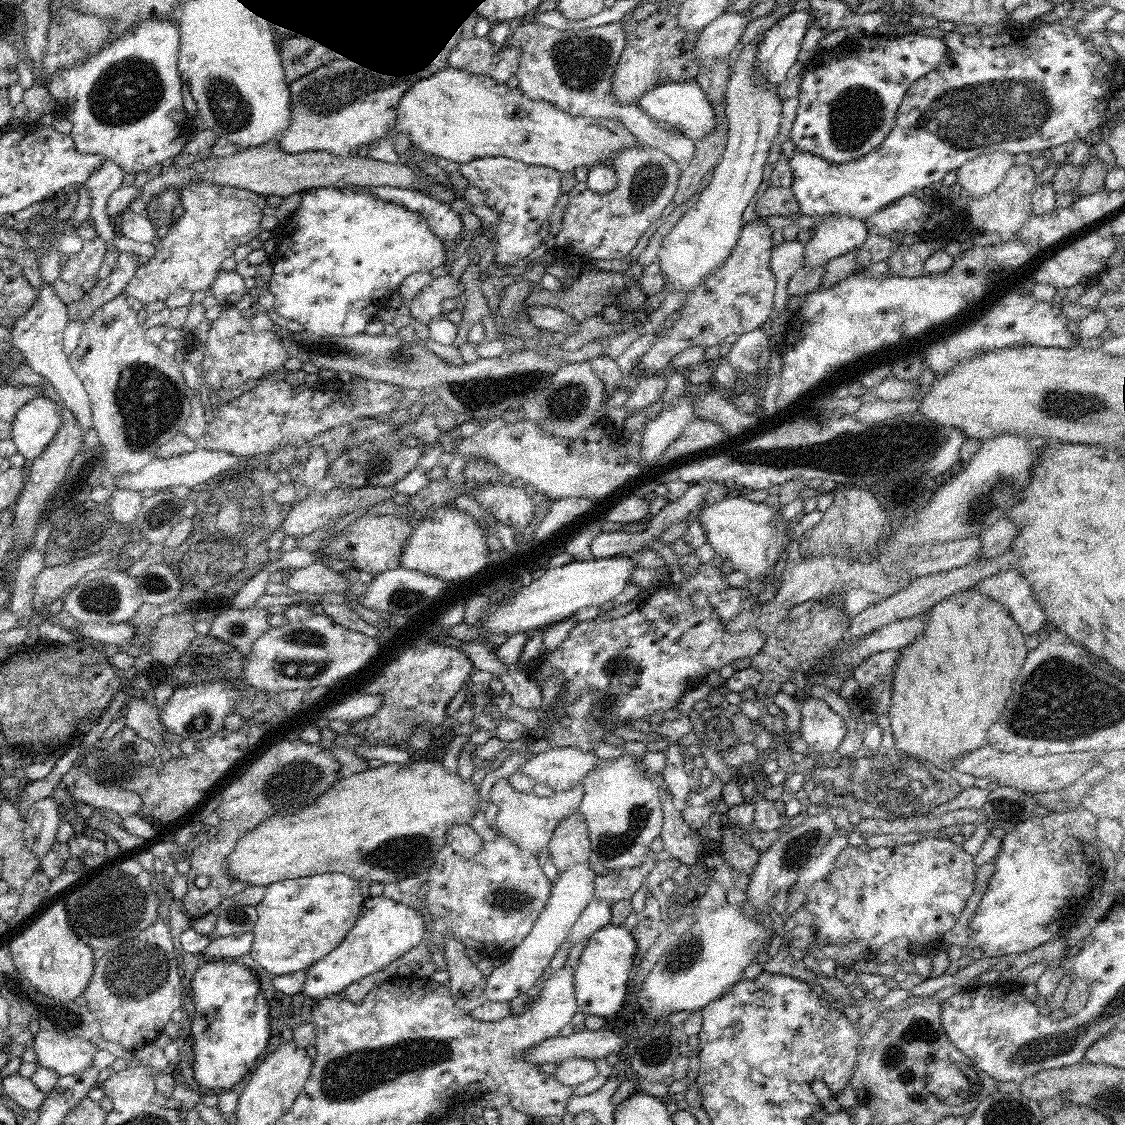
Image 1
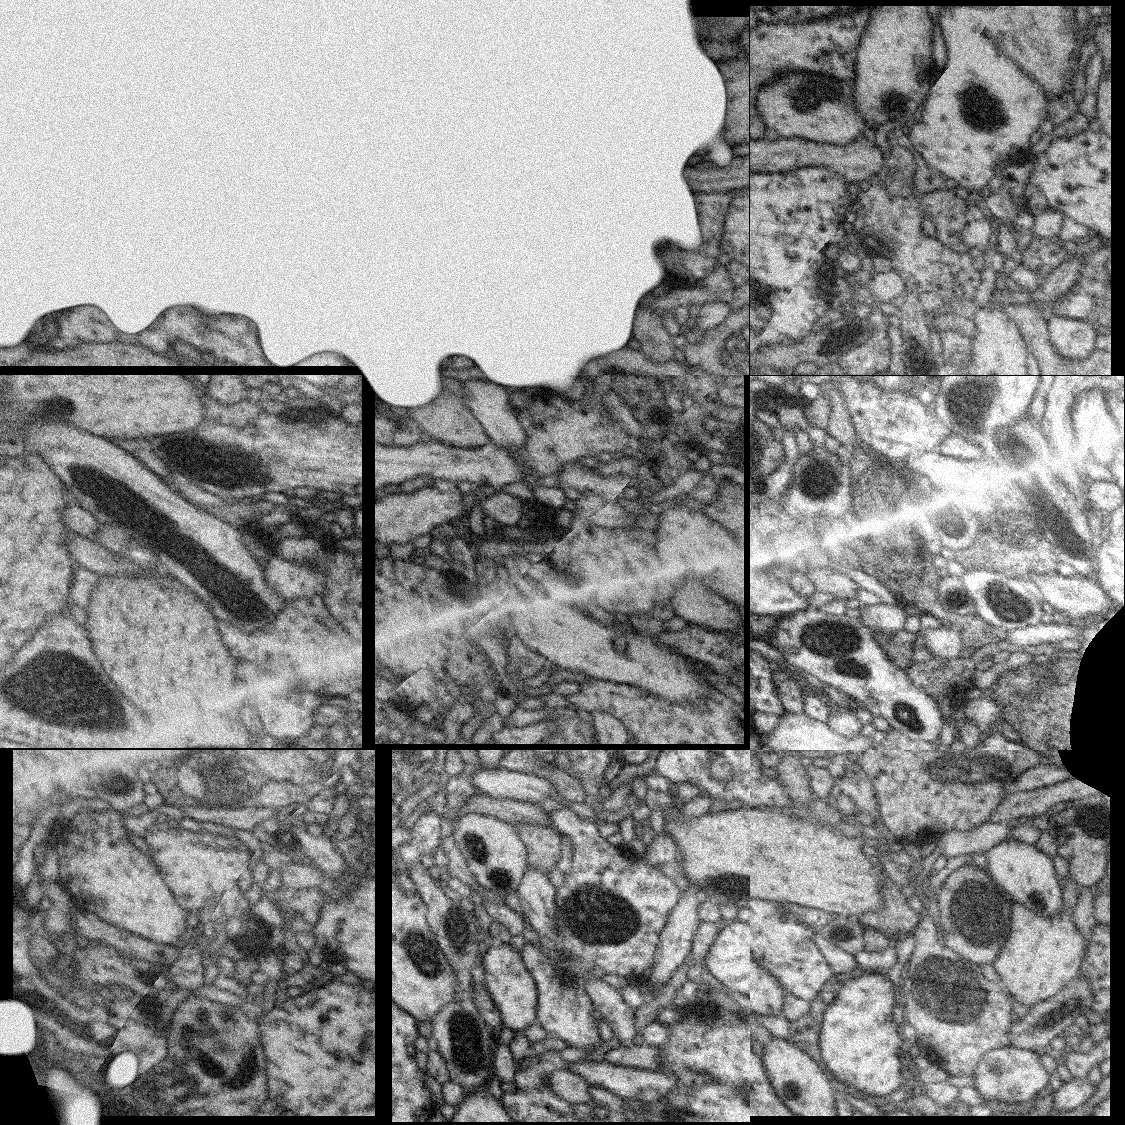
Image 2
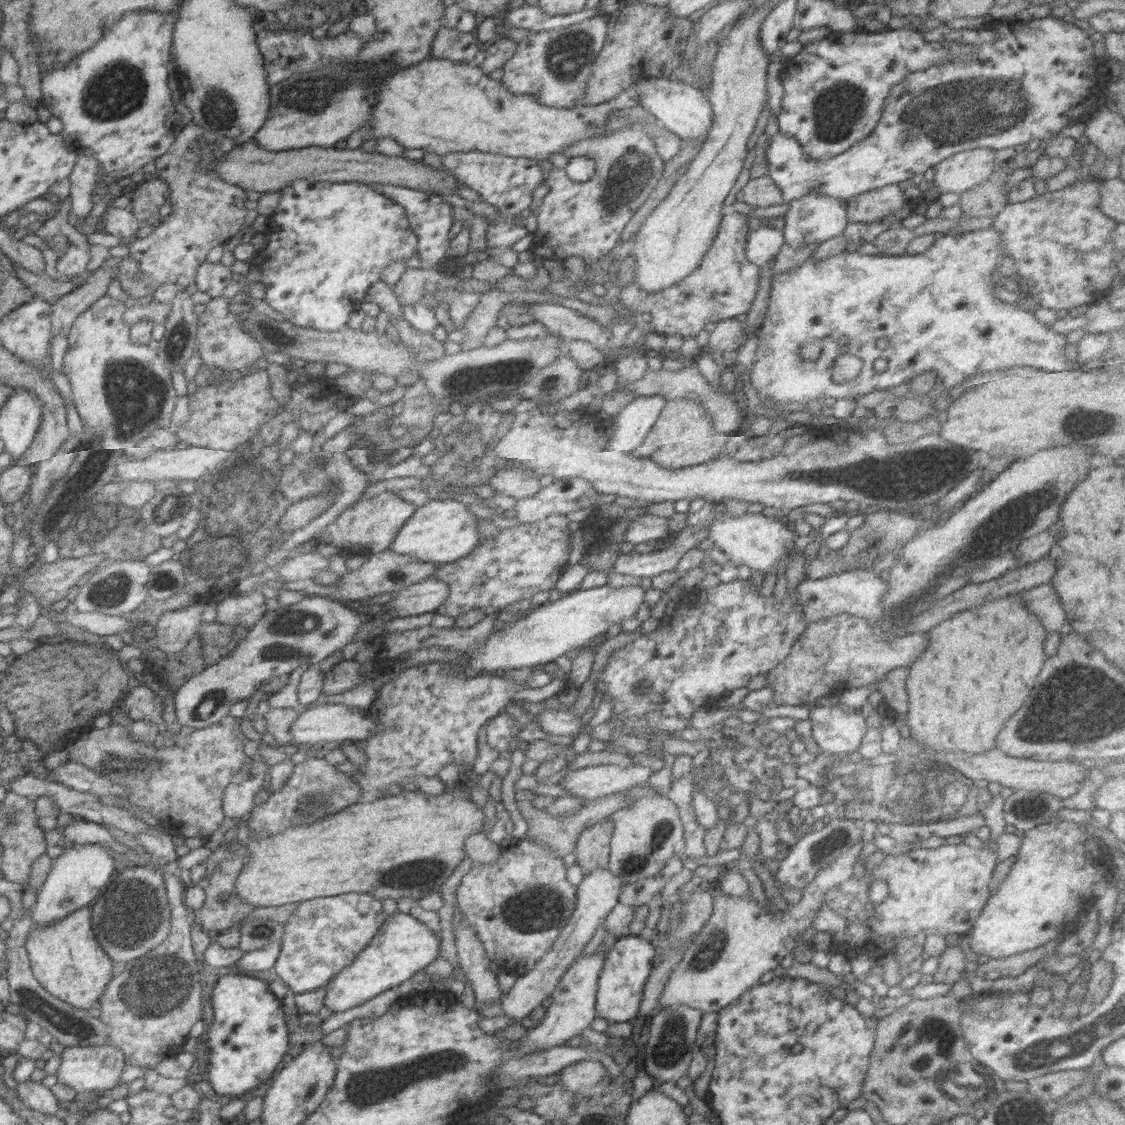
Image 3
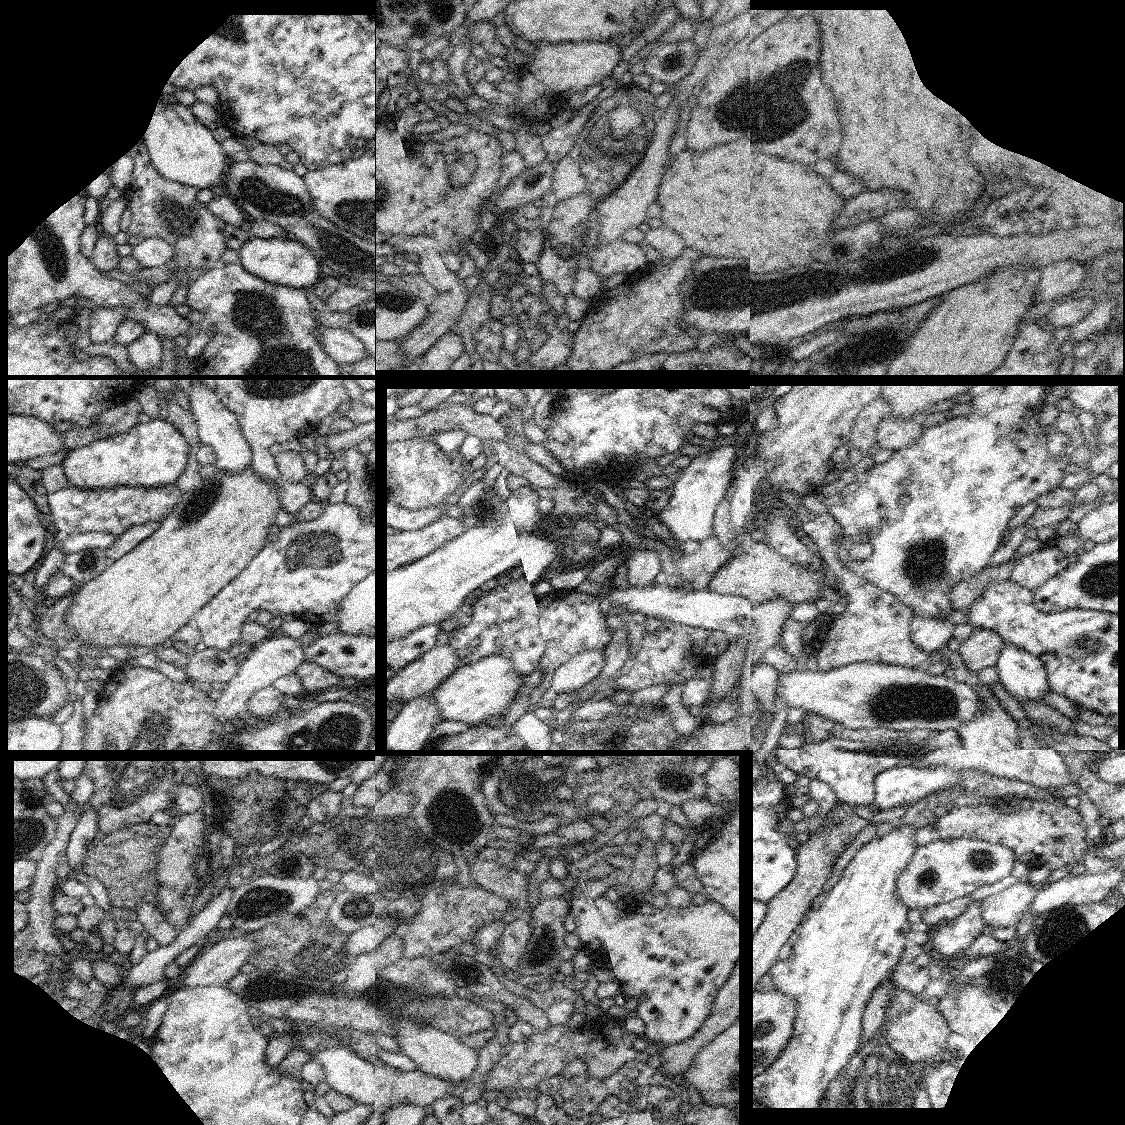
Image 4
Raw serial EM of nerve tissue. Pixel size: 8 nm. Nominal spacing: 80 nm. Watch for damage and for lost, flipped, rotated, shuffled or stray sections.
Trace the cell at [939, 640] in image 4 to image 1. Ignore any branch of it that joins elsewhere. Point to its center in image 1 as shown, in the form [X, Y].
[786, 259]

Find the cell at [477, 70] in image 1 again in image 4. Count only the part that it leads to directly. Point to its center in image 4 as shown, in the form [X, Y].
[911, 974]

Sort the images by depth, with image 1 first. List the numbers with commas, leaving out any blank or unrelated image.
1, 3, 2, 4

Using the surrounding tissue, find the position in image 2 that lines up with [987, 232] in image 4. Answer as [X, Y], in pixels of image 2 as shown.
[21, 439]

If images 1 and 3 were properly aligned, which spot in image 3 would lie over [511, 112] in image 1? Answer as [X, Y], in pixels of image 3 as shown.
[495, 106]

